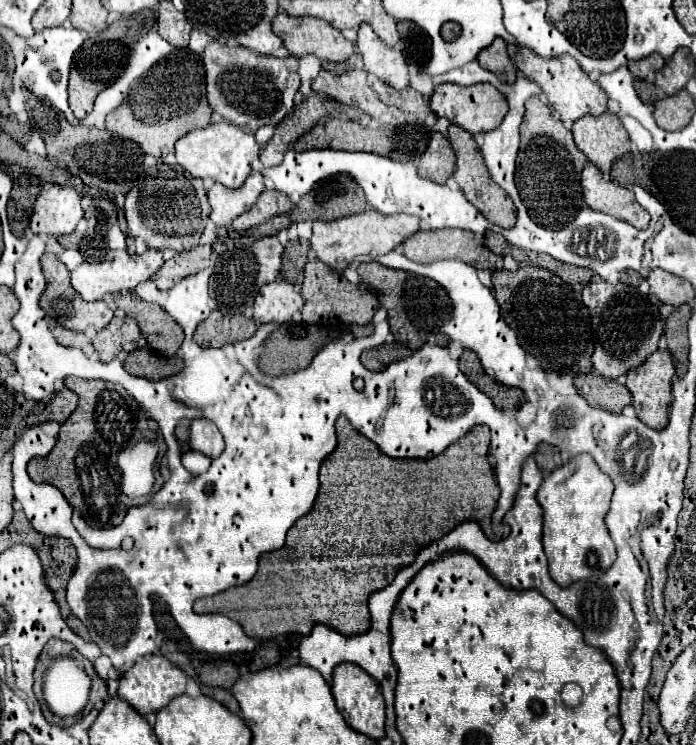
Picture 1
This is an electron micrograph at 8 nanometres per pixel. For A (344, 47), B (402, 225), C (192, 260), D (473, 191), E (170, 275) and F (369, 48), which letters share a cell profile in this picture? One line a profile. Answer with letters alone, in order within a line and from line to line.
A
B
C E
D
F

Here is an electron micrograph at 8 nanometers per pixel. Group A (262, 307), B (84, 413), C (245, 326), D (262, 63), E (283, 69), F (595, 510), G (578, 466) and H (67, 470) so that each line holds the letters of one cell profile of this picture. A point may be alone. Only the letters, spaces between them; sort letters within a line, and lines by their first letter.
A
B H
C
D E
F G

